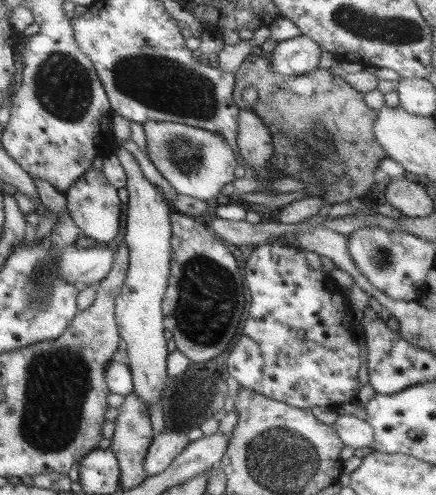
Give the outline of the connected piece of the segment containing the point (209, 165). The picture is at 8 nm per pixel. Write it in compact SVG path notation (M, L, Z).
M157 120L142 125L146 132L148 157L178 193L210 202L217 198L223 186L234 181L238 156L219 133L179 122Z

